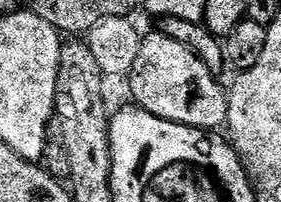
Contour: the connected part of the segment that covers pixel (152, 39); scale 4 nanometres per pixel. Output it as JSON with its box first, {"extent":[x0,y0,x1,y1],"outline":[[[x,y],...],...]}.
{"extent":[131,30,229,130],"outline":[[[153,30],[141,39],[131,80],[132,96],[136,99],[133,101],[158,118],[205,130],[220,130],[227,125],[229,93],[216,81],[217,73],[207,68],[185,44],[164,32]]]}

